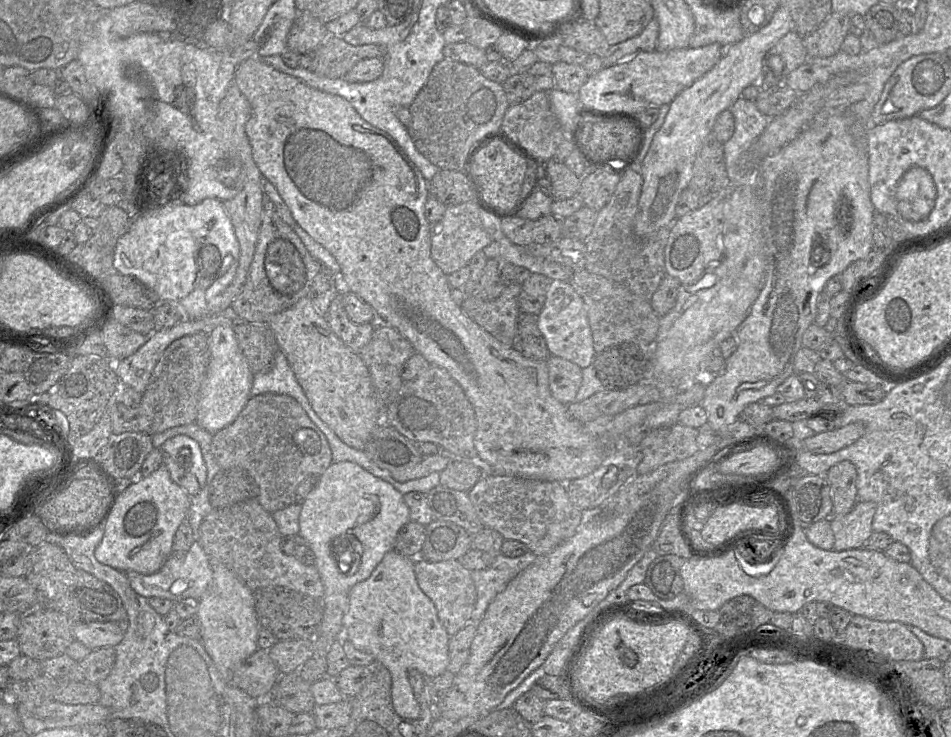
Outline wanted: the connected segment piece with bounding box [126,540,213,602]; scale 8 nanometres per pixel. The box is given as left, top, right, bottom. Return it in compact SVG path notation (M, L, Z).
M197 540L186 553L172 553L163 566L153 574L144 575L137 572L126 572L131 587L145 598L167 598L173 602L185 599L199 600L208 588L213 572L210 557L204 552Z

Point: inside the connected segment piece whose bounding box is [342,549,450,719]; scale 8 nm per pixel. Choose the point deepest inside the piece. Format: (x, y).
(389, 616)

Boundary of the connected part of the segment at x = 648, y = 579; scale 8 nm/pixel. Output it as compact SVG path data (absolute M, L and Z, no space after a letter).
M676 555L657 556L648 566L644 584L660 599L674 598L683 592L680 568L684 561Z

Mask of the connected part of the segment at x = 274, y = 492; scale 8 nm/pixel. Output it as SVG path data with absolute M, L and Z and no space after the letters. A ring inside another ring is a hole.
M274 393L252 396L234 422L212 435L211 451L222 470L242 468L252 475L259 487L257 499L269 513L293 504L299 484L308 476L320 476L333 463L326 437L302 406L291 396Z

